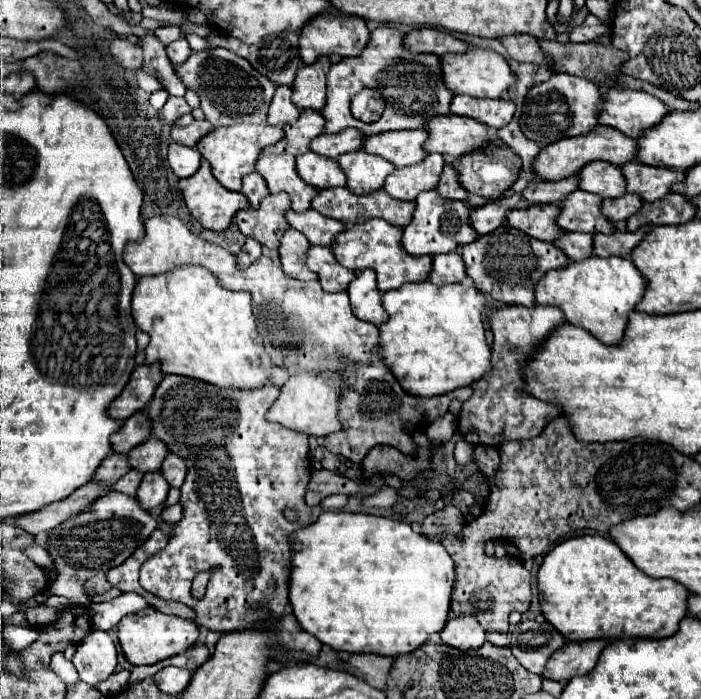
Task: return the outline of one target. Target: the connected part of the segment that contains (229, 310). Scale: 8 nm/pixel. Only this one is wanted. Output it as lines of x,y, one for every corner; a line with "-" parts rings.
184,266
162,276
144,276
138,280
132,294
132,316
140,330
150,334
150,344
146,348
146,362
160,362
164,374
178,374
198,378
202,382
214,384
218,388
240,388
254,390
270,382
274,364
264,350
258,334
256,318
252,312
252,294
224,290
210,274
200,266

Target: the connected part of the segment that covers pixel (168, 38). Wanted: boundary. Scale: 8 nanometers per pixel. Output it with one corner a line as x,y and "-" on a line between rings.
162,26
162,28
158,28
156,32
154,32
160,40
162,40
162,44
170,44
170,42
174,42
174,40
180,40
180,38
184,38
184,32
178,28
178,26

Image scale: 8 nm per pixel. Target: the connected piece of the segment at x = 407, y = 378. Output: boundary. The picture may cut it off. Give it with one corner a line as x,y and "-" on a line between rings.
426,280
412,282
398,290
384,292
382,304
390,316
388,322
380,326
382,356
400,386
410,394
446,394
480,380
492,370
490,346
482,322
486,298
474,286
436,286

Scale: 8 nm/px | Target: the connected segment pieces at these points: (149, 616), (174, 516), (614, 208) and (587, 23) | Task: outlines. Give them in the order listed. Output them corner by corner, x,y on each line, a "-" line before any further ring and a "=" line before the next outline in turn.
148,606
142,612
136,612
136,614
126,614
120,620
118,630
120,630
118,638
120,638
120,646
124,650
124,656
134,666
156,664
168,656
180,654
180,652
188,650
190,646
194,646
194,642
198,640
198,634
200,634
200,626
196,626
194,620
180,618
180,616
168,616
152,606
=
174,504
174,506
168,506
164,512
162,512
162,518
166,520
166,522
170,522
170,524
176,524
176,522
180,522
180,518
182,518
182,506
180,504
=
624,194
620,198
608,198
604,200
604,214
612,220
612,222
622,222
626,218
630,218
632,214
636,214
642,206
642,200
638,194
=
588,14
580,26
574,26
570,30
570,42
592,42
594,38
608,32
608,26
602,24
596,16

